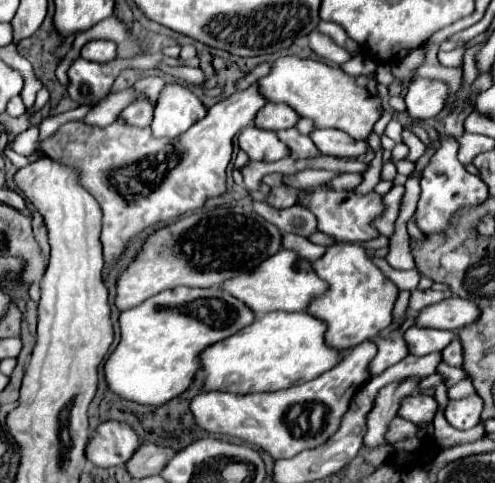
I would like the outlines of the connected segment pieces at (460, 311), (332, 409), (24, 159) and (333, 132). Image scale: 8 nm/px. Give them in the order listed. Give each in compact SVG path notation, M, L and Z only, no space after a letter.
M448 297L446 301L428 305L422 309L416 317L418 327L432 327L432 329L448 329L448 331L458 331L460 327L472 323L478 319L478 307L460 297Z
M364 341L362 345L344 351L336 367L328 369L326 373L312 381L288 387L284 391L252 395L230 395L222 391L208 391L192 399L190 411L196 423L208 433L234 437L242 443L266 451L274 459L292 457L294 453L322 445L330 435L336 433L342 415L348 411L350 399L370 379L368 363L374 359L374 355L376 345L372 341Z
M6 149L6 157L20 169L20 167L26 167L28 163L34 163L34 161L38 161L38 159L42 159L42 155L18 155L18 153L14 153L12 149Z
M314 129L310 139L320 153L334 157L358 157L368 149L366 141L356 141L338 129Z

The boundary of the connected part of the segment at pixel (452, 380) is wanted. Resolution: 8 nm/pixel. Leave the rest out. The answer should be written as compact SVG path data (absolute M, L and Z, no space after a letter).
M440 363L437 372L443 376L443 383L449 388L455 385L457 381L462 381L462 379L468 377L468 375L464 373L464 369L460 369L460 367L450 367L450 365L446 363Z

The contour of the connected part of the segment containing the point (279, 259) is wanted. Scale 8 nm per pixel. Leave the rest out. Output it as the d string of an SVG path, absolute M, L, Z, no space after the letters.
M280 249L274 257L268 257L262 265L258 265L258 269L240 273L240 277L232 277L230 281L224 281L220 289L226 289L226 293L238 297L238 301L242 301L252 313L256 313L256 317L260 317L270 311L304 311L310 299L326 291L326 283L320 281L314 269L306 261L298 259L294 251Z

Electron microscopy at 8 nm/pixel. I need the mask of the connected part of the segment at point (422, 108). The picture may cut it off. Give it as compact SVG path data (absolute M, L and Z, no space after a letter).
M414 79L404 101L406 101L406 113L412 119L430 119L438 115L448 99L448 85L442 81L432 79Z

